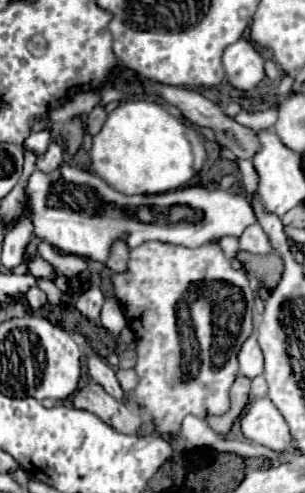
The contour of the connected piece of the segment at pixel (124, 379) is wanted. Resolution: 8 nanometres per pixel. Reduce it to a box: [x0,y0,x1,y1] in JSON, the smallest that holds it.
[118,370,138,392]

